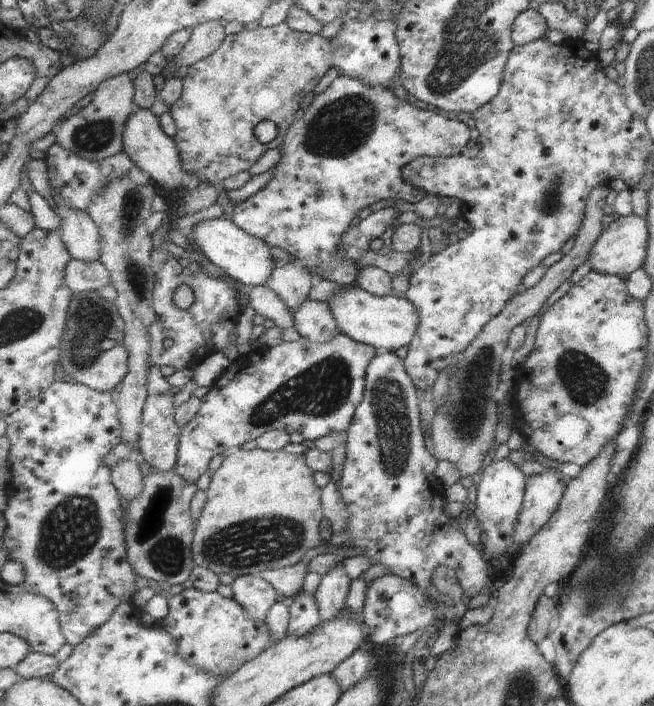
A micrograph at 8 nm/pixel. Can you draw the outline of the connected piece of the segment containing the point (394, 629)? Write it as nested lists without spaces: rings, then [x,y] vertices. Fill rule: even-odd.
[[[389,575],[373,579],[373,582],[368,586],[364,622],[367,642],[373,644],[373,646],[389,644],[393,638],[417,632],[419,628],[424,629],[437,623],[435,612],[439,612],[439,608],[419,590],[419,586],[413,580]]]

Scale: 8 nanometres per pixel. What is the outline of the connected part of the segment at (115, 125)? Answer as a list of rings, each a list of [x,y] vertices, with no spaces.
[[[120,74],[106,80],[94,92],[94,97],[73,116],[65,119],[56,133],[57,144],[87,160],[103,160],[123,152],[123,128],[140,106],[135,102],[135,83],[129,74]]]

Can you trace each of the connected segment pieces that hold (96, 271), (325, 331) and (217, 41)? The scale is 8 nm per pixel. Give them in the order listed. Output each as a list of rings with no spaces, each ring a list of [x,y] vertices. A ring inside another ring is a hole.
[[[73,259],[67,264],[66,274],[67,288],[71,288],[74,294],[97,291],[107,285],[113,285],[111,272],[101,260],[83,262]]]
[[[309,299],[294,316],[296,332],[311,342],[327,344],[343,334],[328,302]]]
[[[220,21],[199,24],[192,30],[185,50],[173,60],[173,66],[193,66],[211,56],[225,42],[227,32]]]

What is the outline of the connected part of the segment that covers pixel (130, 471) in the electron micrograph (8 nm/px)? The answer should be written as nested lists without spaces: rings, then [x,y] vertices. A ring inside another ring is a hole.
[[[134,457],[117,463],[111,467],[112,480],[122,497],[129,502],[141,496],[143,492],[144,476],[139,468],[139,459]]]

